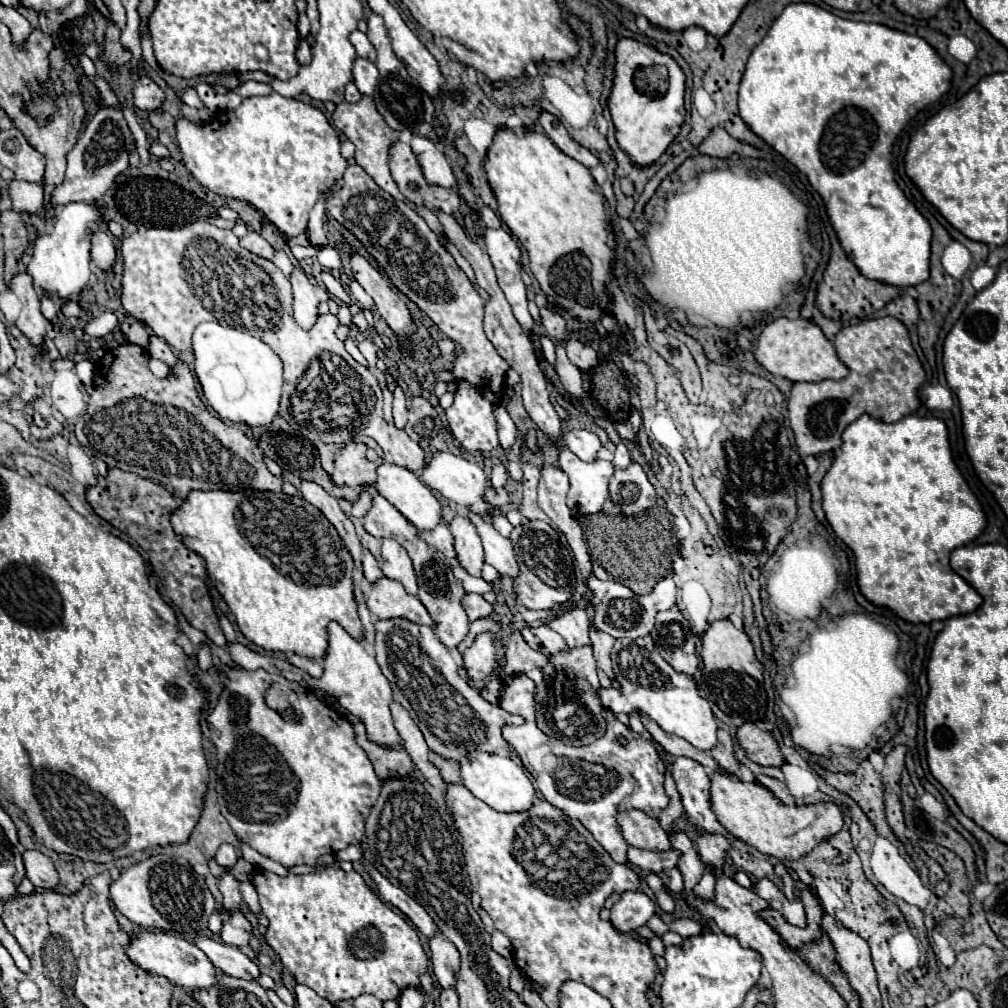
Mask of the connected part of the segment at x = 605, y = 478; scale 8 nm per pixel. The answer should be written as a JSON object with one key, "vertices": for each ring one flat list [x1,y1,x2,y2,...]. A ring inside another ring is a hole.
{"vertices":[[564,449,560,453,558,465,570,477,568,505,574,517,598,513,606,499,610,499,608,483,614,475,612,463,600,459,594,463,586,463,578,459,570,449]]}

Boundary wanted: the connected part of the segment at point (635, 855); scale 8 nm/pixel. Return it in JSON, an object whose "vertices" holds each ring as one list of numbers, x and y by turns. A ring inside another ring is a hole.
{"vertices":[[628,849,628,863,636,865,644,871,652,871,652,873,662,873,662,871,670,871,678,865,680,859,680,851,672,849,666,853,656,853,656,851,648,851,648,849]]}

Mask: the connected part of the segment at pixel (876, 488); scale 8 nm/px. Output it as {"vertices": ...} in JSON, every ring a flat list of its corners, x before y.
{"vertices":[[862,415,858,417,852,425,848,425,848,429,842,435,842,447,840,453,834,457,834,463,830,467,830,471,826,473,824,481,822,481,822,505,826,511,826,519,832,525,834,533,854,551,856,555,856,571,858,571,858,585,862,595,872,601,874,605,884,605,888,609,892,609,896,615,900,615,902,619,910,621,910,623,930,623,936,619,948,619,954,615,966,615,976,611,982,605,982,595,970,585,966,583,966,579,962,579,958,573,952,571,950,567,950,553,962,545,968,545,970,541,974,541,986,527,986,515,984,509,978,501,978,497,972,493,972,489,968,487,964,475,960,473,960,469,954,463,952,457,952,449,950,449,950,439,948,439,948,427,942,419,938,417,918,417,918,415,908,415,896,423,886,423,882,419,874,419,870,415]]}

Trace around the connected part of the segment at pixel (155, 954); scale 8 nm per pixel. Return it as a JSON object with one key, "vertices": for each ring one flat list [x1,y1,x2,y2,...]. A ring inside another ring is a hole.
{"vertices":[[144,931,140,935,134,935,128,945,128,953,130,953,130,959,134,963,138,963,142,969,146,969,150,973,158,973,174,985,190,987,190,989,206,989,206,987,218,985,218,969,206,957,206,953,200,951,194,943,174,937,170,933]]}

